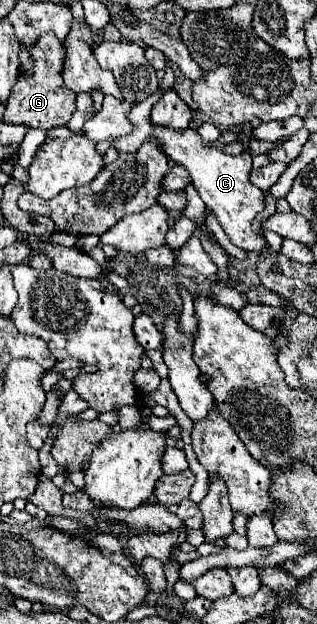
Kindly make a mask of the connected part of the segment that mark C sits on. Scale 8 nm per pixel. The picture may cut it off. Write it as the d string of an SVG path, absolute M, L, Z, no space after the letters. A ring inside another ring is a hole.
M154 125L152 131L152 139L160 145L162 153L174 161L176 165L184 167L190 173L192 185L198 189L200 197L204 199L206 207L210 211L216 213L222 229L226 231L226 235L230 237L230 241L244 249L244 251L254 251L258 255L262 255L264 249L268 249L268 243L264 241L264 237L260 237L258 233L252 231L250 221L264 211L264 193L250 183L248 173L252 169L252 154L268 153L272 149L280 147L289 137L282 137L275 142L251 139L249 149L242 155L228 155L216 147L208 147L200 135L194 129L184 129L184 131L176 131L176 129L168 129L168 127L158 127Z

